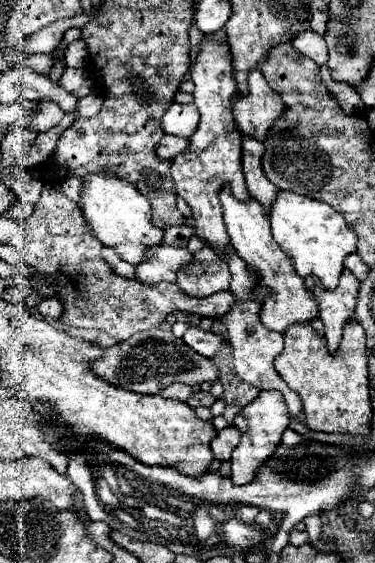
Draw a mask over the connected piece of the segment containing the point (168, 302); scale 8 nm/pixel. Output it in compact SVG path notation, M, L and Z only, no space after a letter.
M49 183L43 187L43 193L35 203L35 211L25 219L23 227L23 243L19 253L33 271L29 279L43 299L55 295L63 303L59 323L65 327L101 329L117 341L123 341L137 331L159 327L161 321L175 309L219 317L237 303L231 291L217 293L205 299L193 299L185 295L177 287L177 283L163 281L157 285L143 285L135 279L117 275L111 265L103 261L103 245L93 239L93 235L89 235L89 227L85 227L85 219L81 219L77 203L63 195L59 183Z

